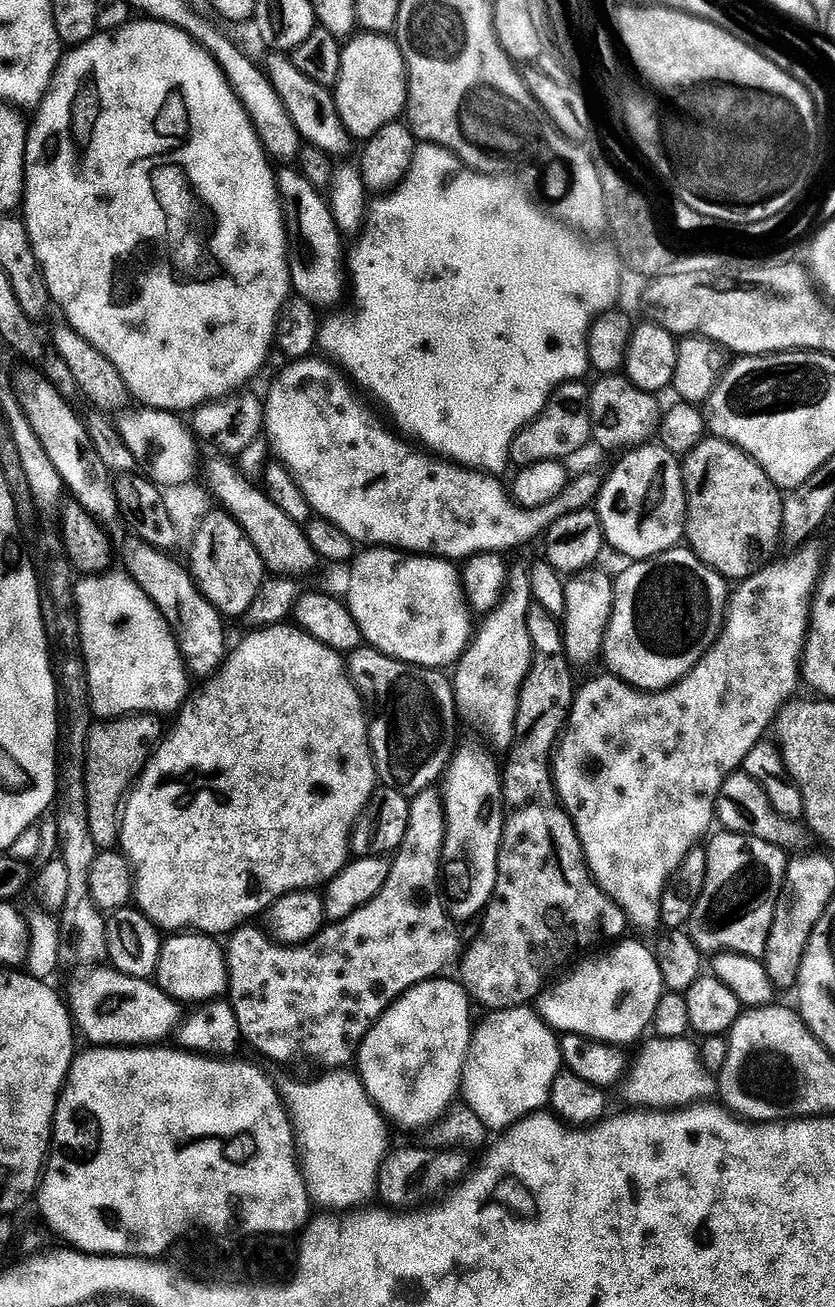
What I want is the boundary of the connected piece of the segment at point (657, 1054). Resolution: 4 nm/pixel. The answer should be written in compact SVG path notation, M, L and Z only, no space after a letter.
M652 1038L652 1041L640 1052L640 1058L635 1060L631 1070L623 1081L624 1096L629 1105L643 1106L648 1110L675 1110L704 1102L708 1096L717 1091L718 1080L706 1067L699 1047L691 1044L691 1039L662 1040Z

